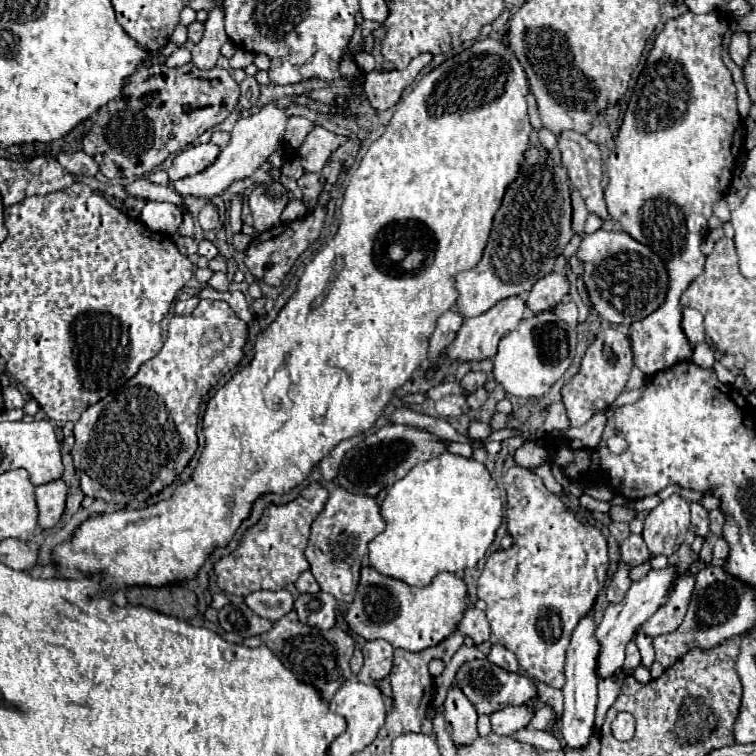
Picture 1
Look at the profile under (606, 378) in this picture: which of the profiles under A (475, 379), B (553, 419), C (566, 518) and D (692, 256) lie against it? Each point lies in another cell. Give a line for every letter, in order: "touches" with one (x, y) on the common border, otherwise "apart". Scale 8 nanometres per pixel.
A: apart
B: touches (565, 410)
C: apart
D: touches (632, 350)

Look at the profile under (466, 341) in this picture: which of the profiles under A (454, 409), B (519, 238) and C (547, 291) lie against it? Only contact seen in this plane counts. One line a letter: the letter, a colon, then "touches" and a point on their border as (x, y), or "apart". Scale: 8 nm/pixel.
A: apart
B: touches (494, 305)
C: touches (526, 304)

